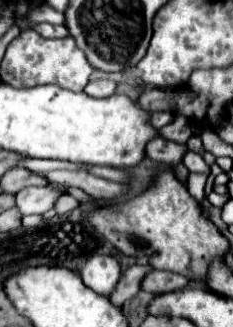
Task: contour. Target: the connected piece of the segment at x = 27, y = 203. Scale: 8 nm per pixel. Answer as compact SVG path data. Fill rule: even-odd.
M52 185L26 187L20 193L16 193L16 207L22 211L22 215L46 213L56 205L56 201L62 193L64 191L58 191Z

